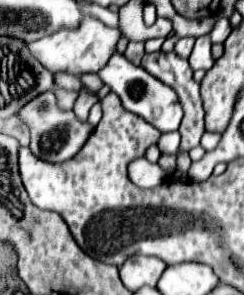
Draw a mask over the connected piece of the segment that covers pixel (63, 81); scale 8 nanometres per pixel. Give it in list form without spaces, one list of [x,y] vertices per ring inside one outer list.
[[[56,72],[54,84],[56,84],[56,88],[64,88],[64,90],[80,90],[82,88],[82,82],[78,80],[78,76],[74,76],[70,72]]]

